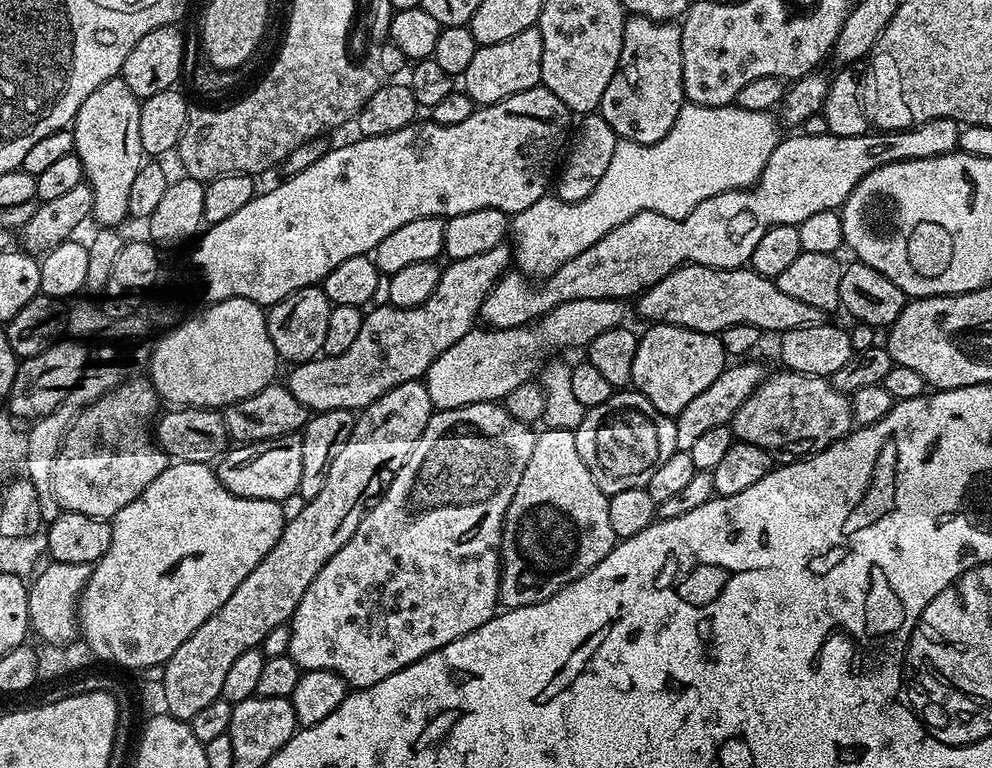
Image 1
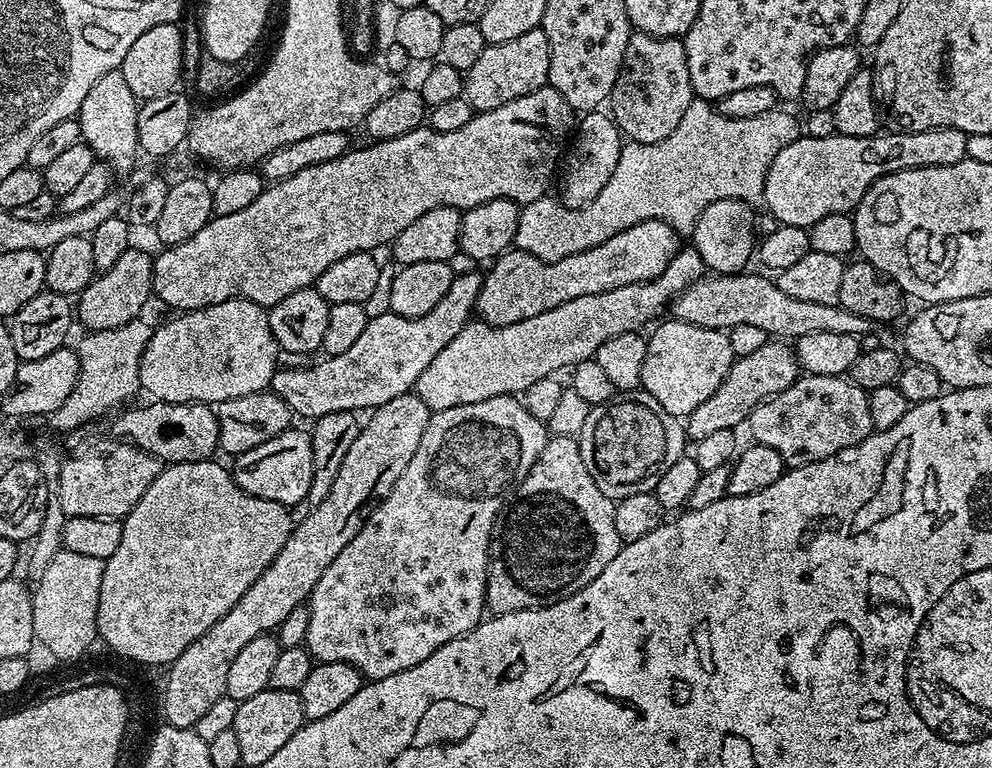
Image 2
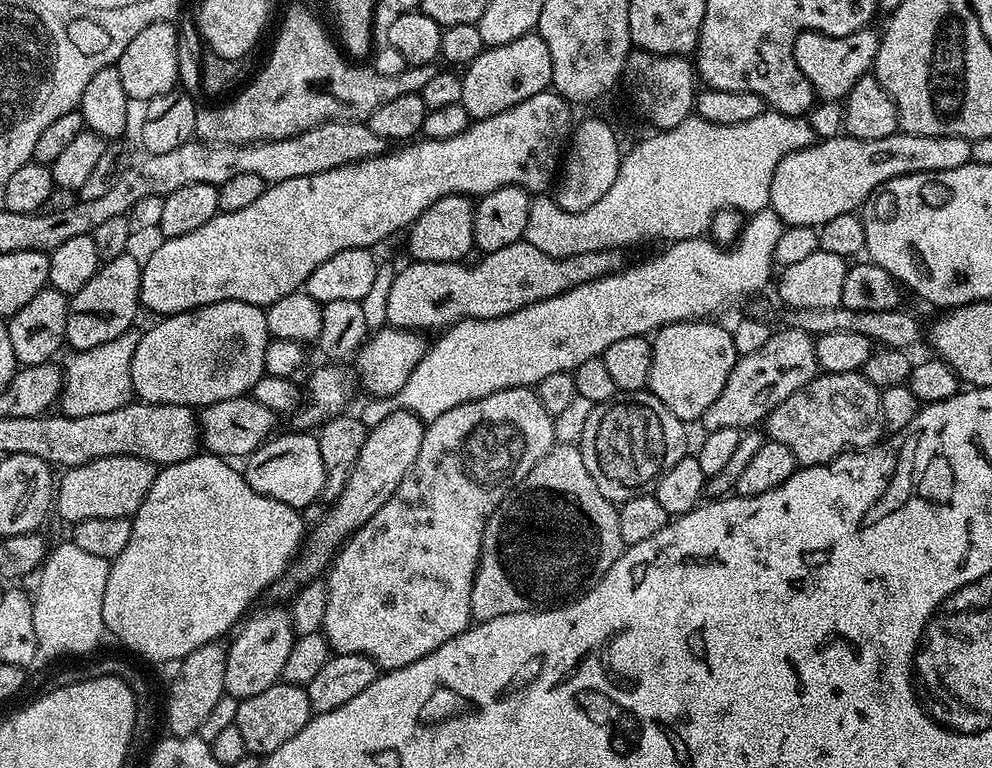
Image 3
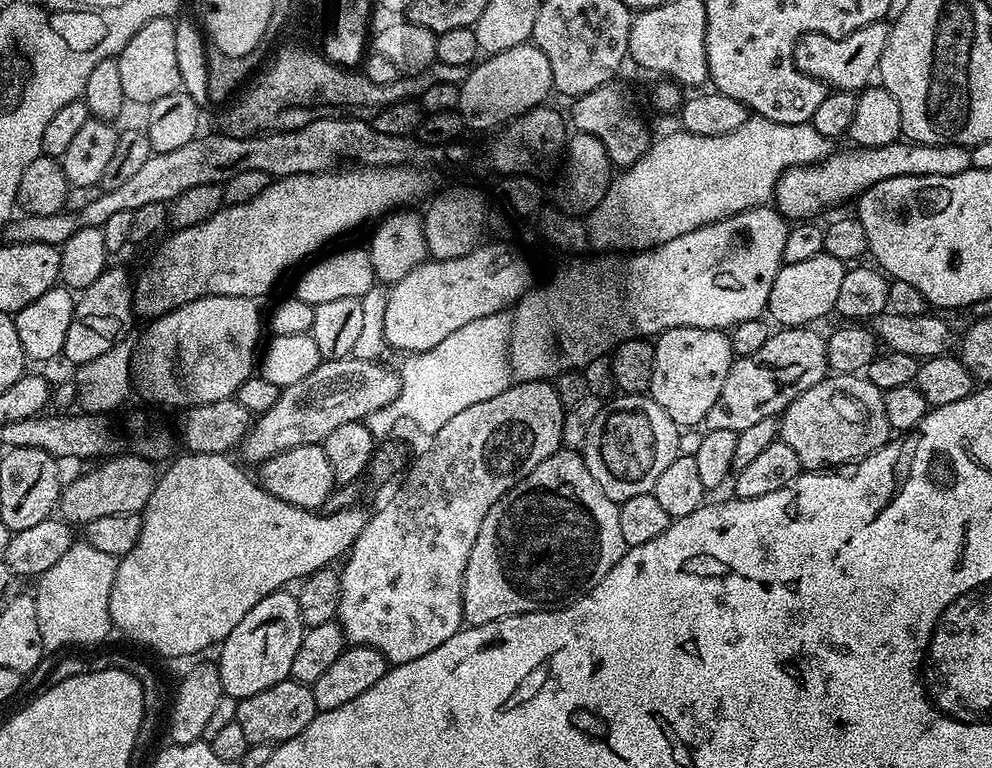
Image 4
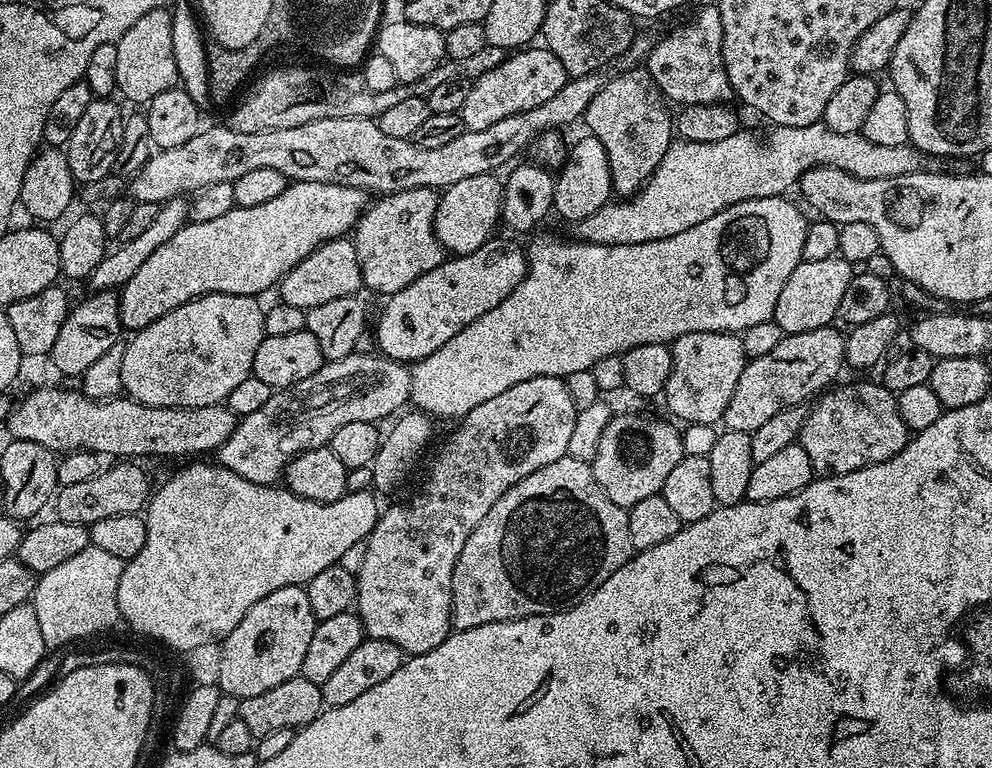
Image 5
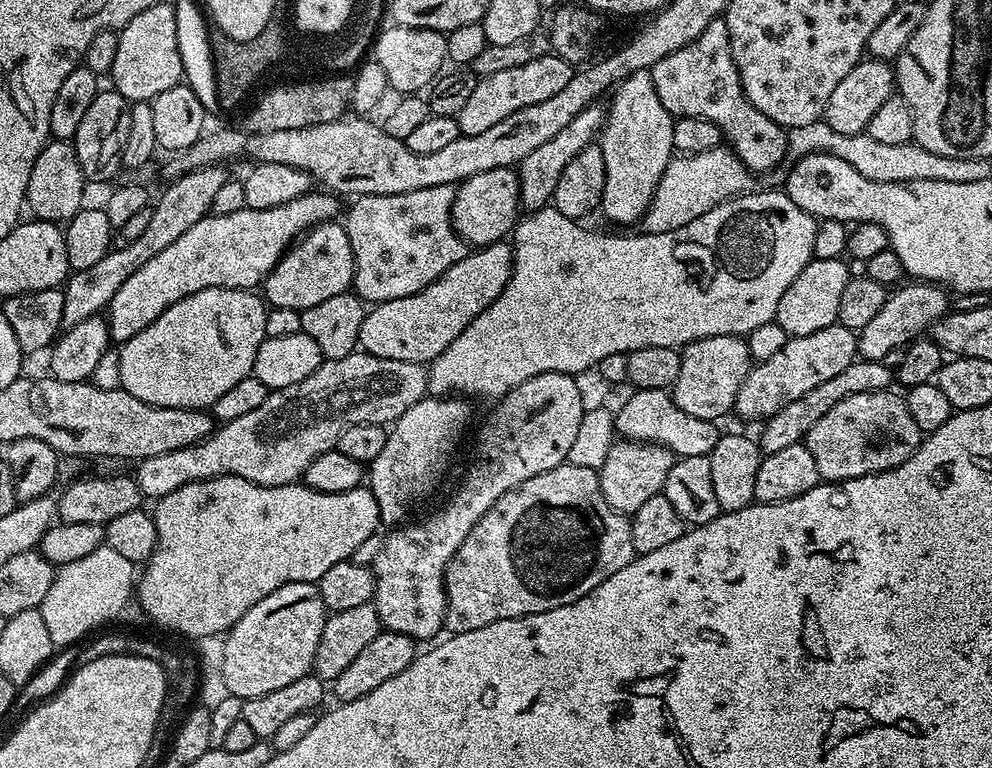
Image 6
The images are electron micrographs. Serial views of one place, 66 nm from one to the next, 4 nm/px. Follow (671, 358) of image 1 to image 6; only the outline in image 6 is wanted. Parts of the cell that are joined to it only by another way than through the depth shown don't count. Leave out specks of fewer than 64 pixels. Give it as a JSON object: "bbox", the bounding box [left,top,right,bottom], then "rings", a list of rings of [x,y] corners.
{"bbox":[670,336,753,421],"rings":[[[711,336],[690,342],[680,352],[678,378],[670,389],[672,401],[678,410],[686,410],[694,418],[719,421],[719,416],[735,409],[736,395],[753,363],[747,339],[739,336]]]}

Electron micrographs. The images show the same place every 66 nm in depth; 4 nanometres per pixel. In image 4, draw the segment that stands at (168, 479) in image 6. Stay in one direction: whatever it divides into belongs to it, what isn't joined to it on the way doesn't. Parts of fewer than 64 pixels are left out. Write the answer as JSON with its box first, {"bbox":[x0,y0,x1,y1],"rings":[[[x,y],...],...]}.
{"bbox":[244,359,400,466],"rings":[[[356,359],[324,360],[313,372],[297,378],[294,386],[283,389],[274,406],[259,413],[244,436],[245,458],[253,466],[259,466],[274,458],[274,454],[282,454],[294,446],[323,444],[330,430],[346,422],[367,421],[374,410],[394,402],[400,393],[399,371],[372,360]]]}

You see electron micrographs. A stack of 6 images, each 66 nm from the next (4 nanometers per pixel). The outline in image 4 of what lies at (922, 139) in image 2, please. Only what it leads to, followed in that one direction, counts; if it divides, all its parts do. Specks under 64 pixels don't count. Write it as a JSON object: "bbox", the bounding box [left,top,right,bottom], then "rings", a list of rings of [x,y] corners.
{"bbox":[774,138,972,222],"rings":[[[903,138],[890,146],[874,146],[873,148],[861,148],[848,146],[845,152],[833,151],[832,155],[817,164],[807,164],[786,170],[776,183],[774,204],[781,216],[792,222],[800,222],[805,218],[816,218],[823,208],[832,208],[835,204],[844,204],[855,201],[866,189],[882,182],[886,178],[895,176],[953,176],[962,174],[972,167],[972,153],[969,149],[957,144],[913,144]]]}

